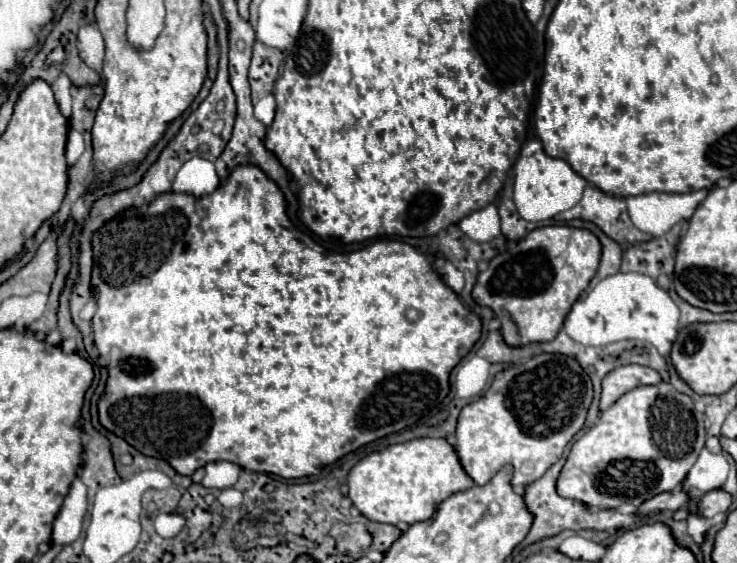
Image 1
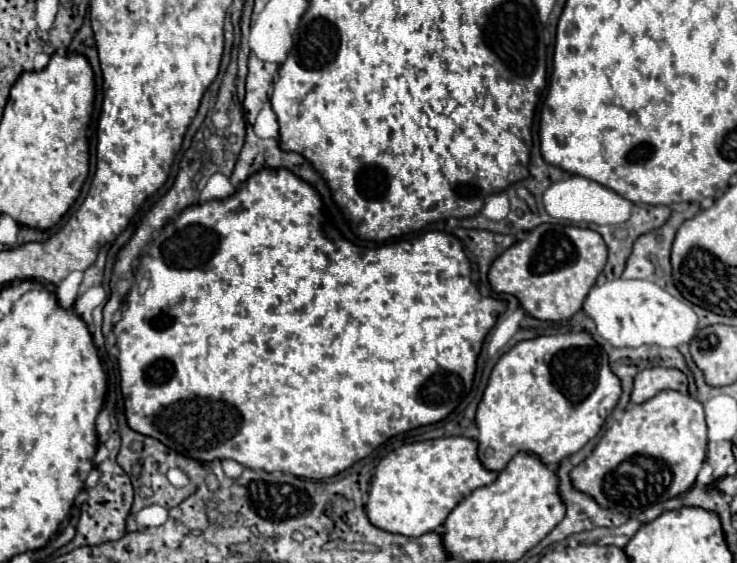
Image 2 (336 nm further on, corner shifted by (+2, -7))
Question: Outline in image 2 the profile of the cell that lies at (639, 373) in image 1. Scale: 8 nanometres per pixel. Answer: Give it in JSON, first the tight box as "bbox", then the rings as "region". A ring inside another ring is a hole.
{"bbox":[630,367,688,403],"region":[[[664,367],[644,369],[634,377],[630,403],[644,403],[664,389],[688,393],[688,383],[686,383],[684,373],[678,369],[664,369]]]}

